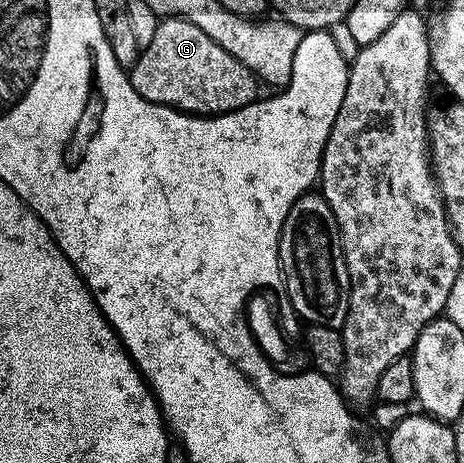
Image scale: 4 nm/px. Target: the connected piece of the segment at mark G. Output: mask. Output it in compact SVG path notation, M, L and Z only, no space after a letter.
M182 17L159 20L150 44L143 46L129 74L132 87L141 98L194 116L231 113L250 105L260 95L260 83L255 74L234 55L229 55L198 25Z

